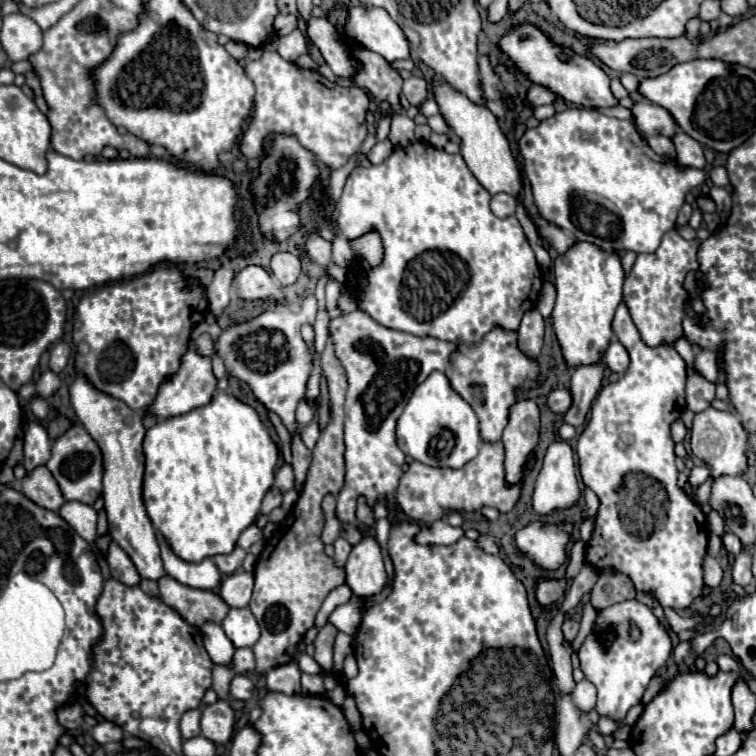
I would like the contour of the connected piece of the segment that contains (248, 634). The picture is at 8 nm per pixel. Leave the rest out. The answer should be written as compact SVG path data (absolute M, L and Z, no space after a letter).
M229 608L221 626L235 648L253 646L261 636L259 624L249 608Z

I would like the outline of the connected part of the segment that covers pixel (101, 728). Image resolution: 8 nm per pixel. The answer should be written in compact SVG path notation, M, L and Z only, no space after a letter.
M99 722L97 726L93 726L91 736L97 744L109 744L109 742L119 742L123 736L123 730L117 728L113 722Z

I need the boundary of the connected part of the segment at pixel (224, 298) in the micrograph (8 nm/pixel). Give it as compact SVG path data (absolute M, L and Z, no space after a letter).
M221 266L215 270L211 284L207 286L207 296L209 296L209 310L219 316L225 306L231 300L231 282L233 282L233 270L227 266Z

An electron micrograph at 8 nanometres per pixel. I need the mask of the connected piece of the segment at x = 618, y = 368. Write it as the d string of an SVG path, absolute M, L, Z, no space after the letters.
M613 340L609 344L609 348L603 354L603 360L617 374L623 374L627 370L627 366L629 366L629 354L627 354L627 350L617 340Z

